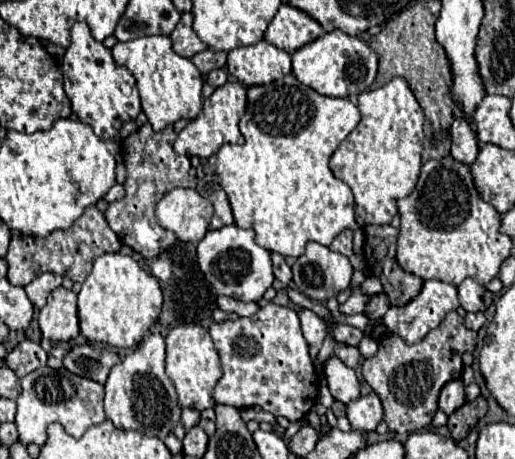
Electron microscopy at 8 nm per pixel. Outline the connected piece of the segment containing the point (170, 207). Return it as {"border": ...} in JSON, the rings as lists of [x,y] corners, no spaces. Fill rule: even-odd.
{"border":[[[173,189],[155,207],[163,229],[173,231],[181,241],[201,241],[209,231],[213,207],[195,189]]]}

